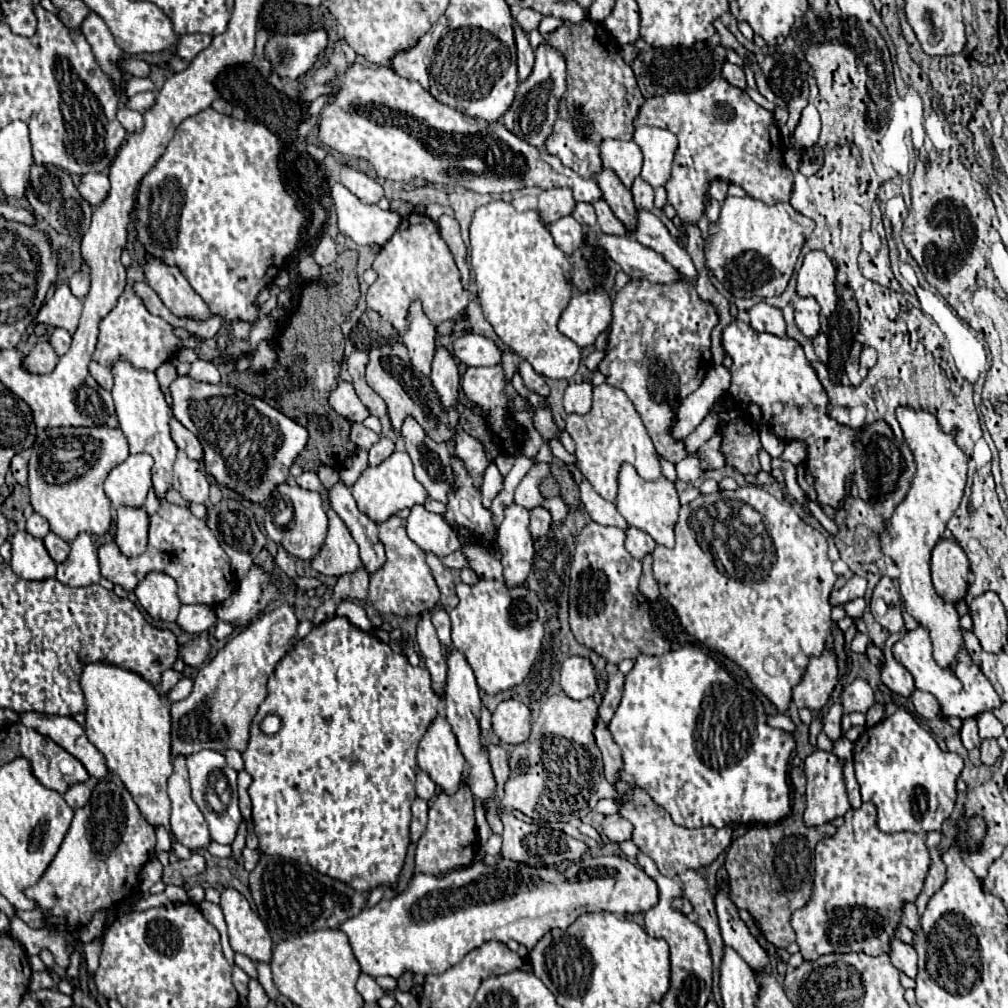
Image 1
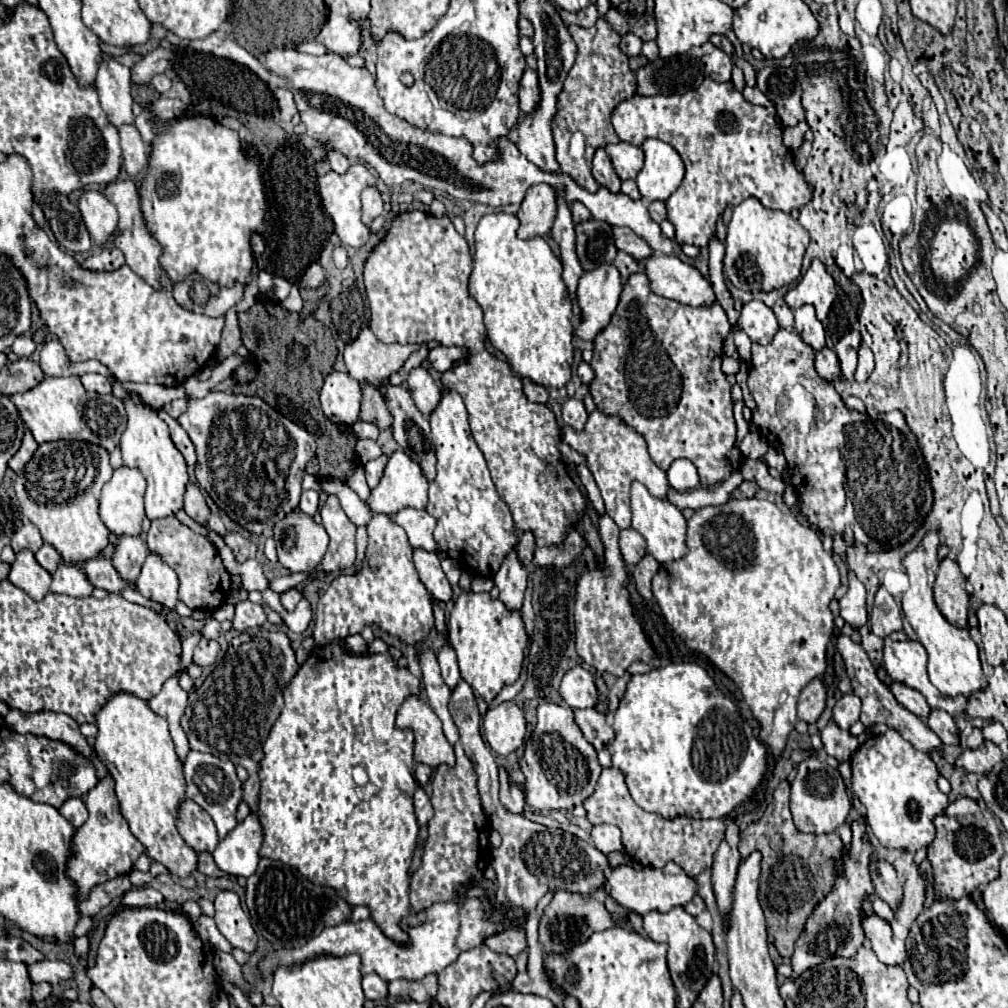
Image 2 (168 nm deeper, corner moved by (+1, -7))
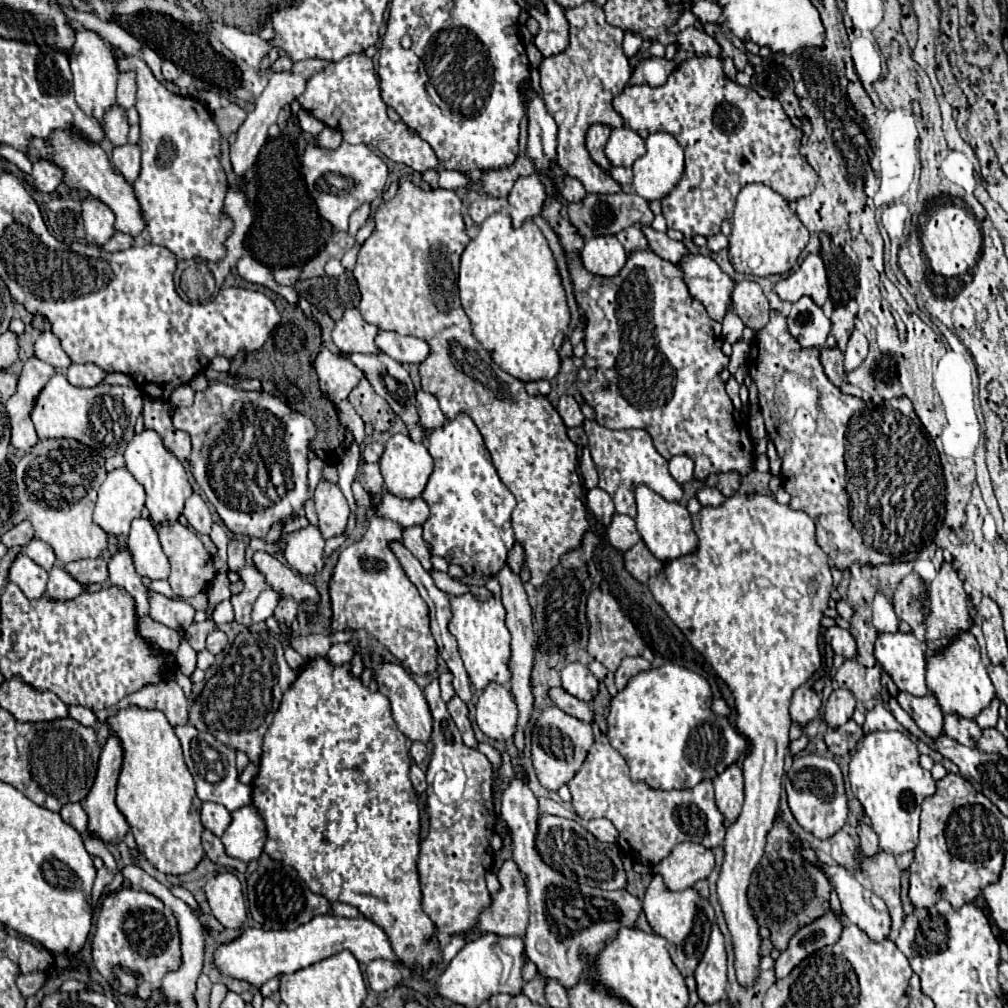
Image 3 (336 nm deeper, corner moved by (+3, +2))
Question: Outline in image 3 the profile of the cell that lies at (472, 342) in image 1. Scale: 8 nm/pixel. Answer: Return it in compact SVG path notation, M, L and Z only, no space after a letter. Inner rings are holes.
M380 331L376 337L376 345L398 363L422 363L430 355L430 345L424 339L398 335L392 331Z

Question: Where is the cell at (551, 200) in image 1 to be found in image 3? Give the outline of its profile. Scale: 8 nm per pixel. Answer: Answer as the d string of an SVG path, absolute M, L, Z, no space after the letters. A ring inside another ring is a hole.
M528 175L524 179L518 179L508 195L510 217L514 227L518 229L524 221L530 221L532 217L540 215L546 199L548 199L548 193L546 193L544 181L538 175Z

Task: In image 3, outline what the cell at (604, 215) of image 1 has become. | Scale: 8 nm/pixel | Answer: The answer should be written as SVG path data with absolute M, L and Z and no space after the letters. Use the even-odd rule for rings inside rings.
M640 225L640 229L642 229L644 237L648 239L650 249L652 249L658 257L662 257L662 259L666 259L666 261L670 261L670 263L676 265L676 263L680 263L680 255L686 255L686 253L688 253L680 241L668 239L666 233L654 231L650 225Z

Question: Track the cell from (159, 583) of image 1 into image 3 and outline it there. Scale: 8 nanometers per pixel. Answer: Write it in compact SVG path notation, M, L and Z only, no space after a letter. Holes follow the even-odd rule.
M140 517L132 521L132 529L128 533L128 549L132 553L134 567L140 577L148 577L150 581L168 579L170 561L162 551L162 545L150 519Z

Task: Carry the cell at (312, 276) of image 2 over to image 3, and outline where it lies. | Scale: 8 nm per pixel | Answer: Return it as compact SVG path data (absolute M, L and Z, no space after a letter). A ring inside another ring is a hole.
M286 267L286 269L276 269L274 277L280 285L296 285L296 281L300 279L300 267Z

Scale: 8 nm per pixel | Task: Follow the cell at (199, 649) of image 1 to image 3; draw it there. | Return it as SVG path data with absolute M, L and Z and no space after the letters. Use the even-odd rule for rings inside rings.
M216 629L214 633L208 635L208 639L206 639L206 649L216 655L216 653L220 653L220 651L226 647L226 643L228 643L226 633L222 633L220 629Z

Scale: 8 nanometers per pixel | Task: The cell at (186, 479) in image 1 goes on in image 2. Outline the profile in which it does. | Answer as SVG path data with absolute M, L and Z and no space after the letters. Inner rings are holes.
M188 484L188 488L186 488L184 510L186 510L186 514L188 514L192 520L196 520L200 526L206 526L206 524L208 524L210 508L206 506L206 500L204 500L200 488L196 488L194 484Z

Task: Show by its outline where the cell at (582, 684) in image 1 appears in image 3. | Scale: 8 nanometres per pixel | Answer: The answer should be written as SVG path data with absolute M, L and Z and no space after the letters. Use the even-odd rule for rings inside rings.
M568 663L562 671L562 687L582 701L592 701L592 697L598 693L598 679L586 665Z

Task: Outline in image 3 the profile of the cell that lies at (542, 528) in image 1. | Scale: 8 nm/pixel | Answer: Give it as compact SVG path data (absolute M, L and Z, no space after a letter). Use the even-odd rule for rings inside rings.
M514 543L512 551L508 553L508 561L506 561L506 563L510 565L510 569L512 569L514 573L520 573L520 569L522 569L522 565L524 565L524 549L522 549L520 543Z

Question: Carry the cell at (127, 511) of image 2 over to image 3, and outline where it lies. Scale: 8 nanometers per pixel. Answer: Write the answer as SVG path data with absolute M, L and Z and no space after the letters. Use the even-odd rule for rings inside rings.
M126 467L114 469L106 475L98 489L94 509L94 523L106 533L128 535L130 523L140 517L146 501L144 487L128 473Z

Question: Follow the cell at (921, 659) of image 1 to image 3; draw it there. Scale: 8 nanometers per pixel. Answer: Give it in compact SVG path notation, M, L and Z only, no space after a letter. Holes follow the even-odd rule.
M880 633L876 639L874 657L900 691L910 695L932 695L924 679L926 645L912 633Z

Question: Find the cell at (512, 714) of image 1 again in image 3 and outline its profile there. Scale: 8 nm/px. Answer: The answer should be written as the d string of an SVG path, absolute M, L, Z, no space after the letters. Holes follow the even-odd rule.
M490 683L476 703L476 723L486 737L498 745L506 743L516 733L516 701L508 687Z

